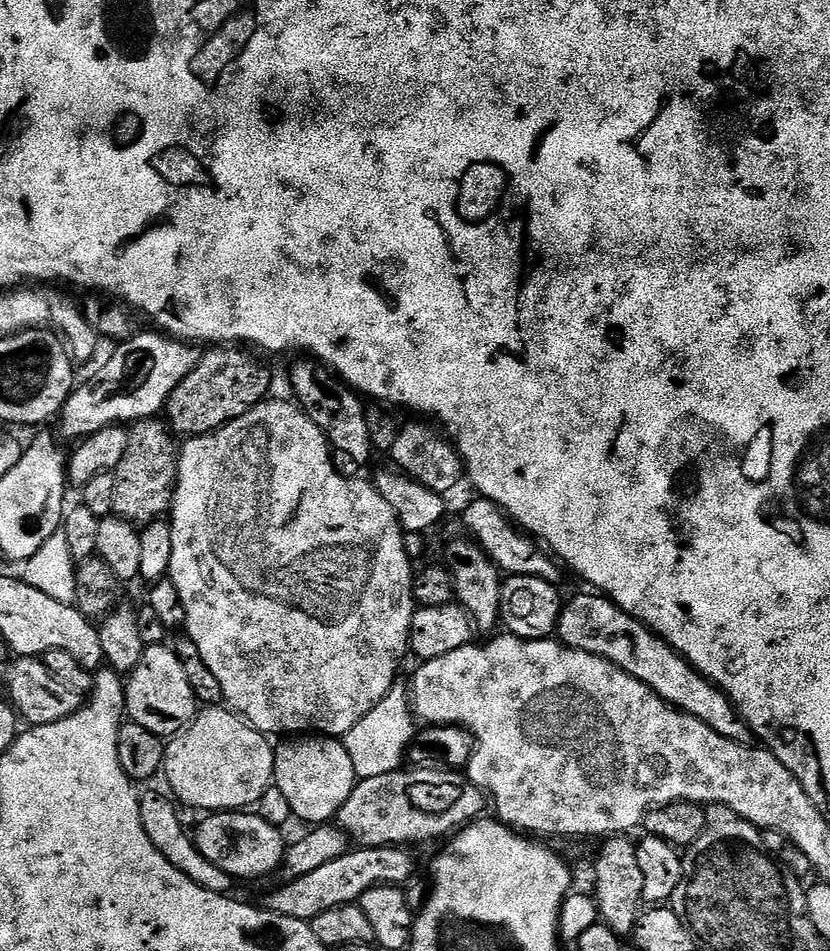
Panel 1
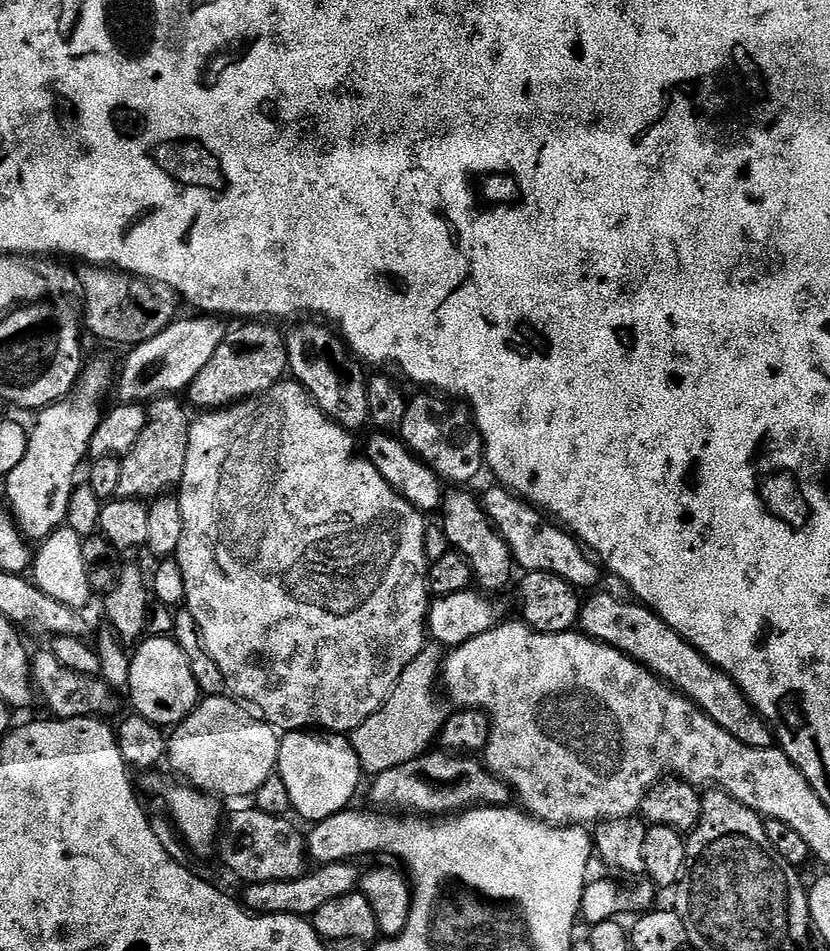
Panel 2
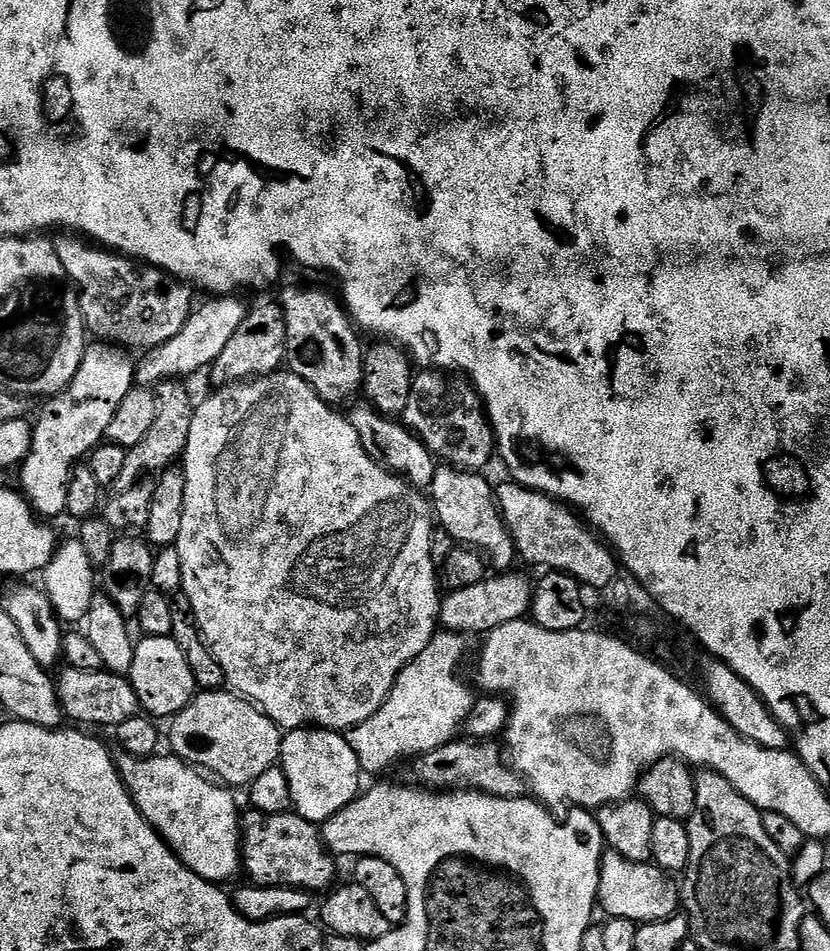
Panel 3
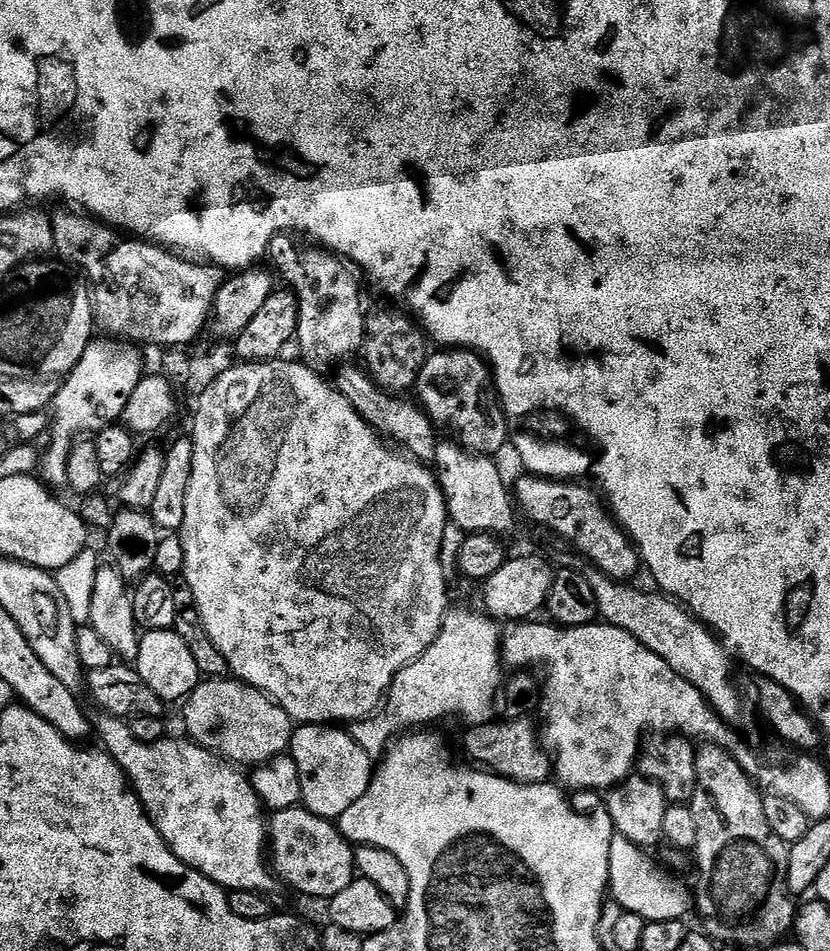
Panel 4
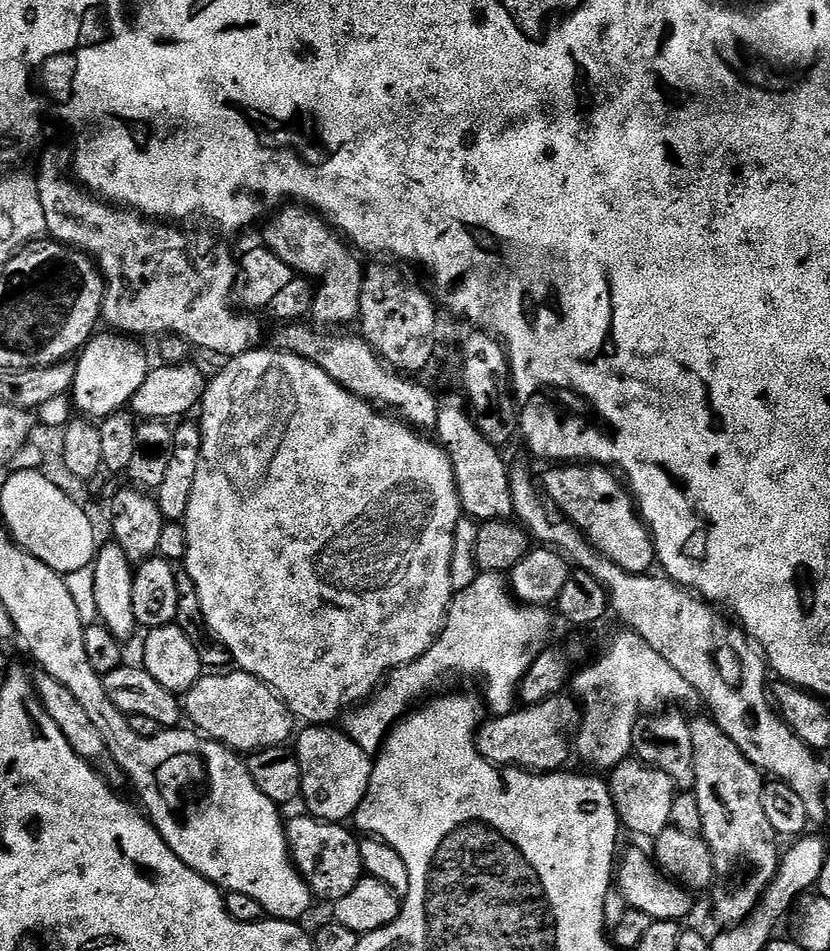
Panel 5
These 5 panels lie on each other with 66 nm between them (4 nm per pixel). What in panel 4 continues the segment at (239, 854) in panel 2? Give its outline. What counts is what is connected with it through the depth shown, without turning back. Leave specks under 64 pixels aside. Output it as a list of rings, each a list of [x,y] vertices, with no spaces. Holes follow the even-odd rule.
[[[297,806],[271,813],[266,824],[266,852],[273,877],[304,896],[327,902],[357,879],[356,848],[340,835],[333,821],[323,820],[309,808]]]

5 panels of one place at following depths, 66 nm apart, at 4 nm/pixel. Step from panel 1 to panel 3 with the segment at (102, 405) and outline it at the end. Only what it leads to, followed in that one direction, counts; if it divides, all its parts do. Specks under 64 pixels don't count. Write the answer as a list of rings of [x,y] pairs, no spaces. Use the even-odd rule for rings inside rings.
[[[233,294],[230,296],[217,296],[208,298],[204,305],[197,307],[189,316],[186,326],[181,332],[176,334],[170,342],[166,342],[162,346],[153,348],[143,353],[144,361],[141,359],[136,366],[136,384],[140,386],[158,386],[163,380],[178,380],[181,378],[189,378],[195,372],[211,369],[215,360],[225,349],[226,344],[237,333],[238,328],[242,326],[243,320],[248,316],[249,309],[244,308],[244,304],[240,301],[239,295]]]

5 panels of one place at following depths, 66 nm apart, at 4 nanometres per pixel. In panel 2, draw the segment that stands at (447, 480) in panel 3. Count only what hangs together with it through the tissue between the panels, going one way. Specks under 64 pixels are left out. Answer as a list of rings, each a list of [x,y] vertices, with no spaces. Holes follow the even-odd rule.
[[[452,490],[445,495],[442,505],[444,520],[442,527],[449,545],[464,557],[464,561],[472,568],[475,587],[484,594],[500,592],[512,580],[514,561],[512,551],[503,537],[496,531],[492,520],[484,512],[483,503],[476,500],[468,490]]]

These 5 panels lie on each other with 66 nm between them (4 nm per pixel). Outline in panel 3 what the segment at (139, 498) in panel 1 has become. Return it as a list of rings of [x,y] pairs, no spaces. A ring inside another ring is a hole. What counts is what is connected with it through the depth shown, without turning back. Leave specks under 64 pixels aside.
[[[183,379],[163,380],[155,389],[156,398],[160,405],[160,410],[154,420],[154,426],[138,442],[138,446],[127,449],[125,454],[125,465],[122,474],[119,475],[114,485],[116,492],[130,490],[135,484],[141,483],[148,475],[159,474],[165,468],[171,468],[183,457],[186,450],[186,442],[190,442],[190,422],[194,418],[196,409],[194,399],[188,393],[188,388]]]

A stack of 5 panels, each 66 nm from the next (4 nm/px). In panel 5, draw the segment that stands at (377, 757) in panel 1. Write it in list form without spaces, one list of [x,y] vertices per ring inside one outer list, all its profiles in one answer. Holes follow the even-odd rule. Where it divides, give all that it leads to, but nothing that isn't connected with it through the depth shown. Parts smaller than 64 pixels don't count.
[[[480,572],[470,586],[453,595],[444,629],[430,650],[414,662],[395,668],[384,677],[375,694],[347,709],[342,716],[342,731],[367,756],[375,757],[393,725],[413,705],[435,693],[439,689],[436,687],[452,675],[477,676],[484,683],[483,699],[487,707],[489,704],[493,708],[496,716],[513,711],[518,704],[517,686],[531,664],[526,650],[539,649],[546,642],[544,640],[550,630],[547,612],[541,605],[520,604],[510,591],[509,581],[501,573]]]

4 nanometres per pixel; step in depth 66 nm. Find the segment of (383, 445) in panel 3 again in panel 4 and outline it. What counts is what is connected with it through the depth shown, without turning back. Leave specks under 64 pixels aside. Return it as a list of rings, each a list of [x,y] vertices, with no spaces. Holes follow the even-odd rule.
[[[352,366],[341,367],[335,373],[336,380],[334,379],[336,391],[343,394],[346,402],[350,402],[350,406],[354,406],[361,418],[385,441],[399,446],[407,455],[421,462],[435,461],[438,429],[427,411],[411,399],[408,401],[408,398],[397,398],[391,392],[381,392],[380,387],[373,382],[363,367],[348,367]]]

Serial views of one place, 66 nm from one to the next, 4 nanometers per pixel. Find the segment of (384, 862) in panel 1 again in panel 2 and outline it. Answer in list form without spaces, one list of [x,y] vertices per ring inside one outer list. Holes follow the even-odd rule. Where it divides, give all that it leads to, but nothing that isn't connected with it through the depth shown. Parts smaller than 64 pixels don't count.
[[[341,862],[339,864],[322,864],[319,865],[311,874],[305,873],[299,880],[283,880],[282,882],[258,882],[257,884],[247,885],[243,890],[244,897],[242,903],[249,912],[257,916],[277,916],[278,914],[286,914],[287,916],[303,916],[311,918],[321,906],[326,906],[326,902],[334,902],[334,898],[342,898],[342,894],[350,894],[357,891],[361,869],[356,869],[357,865],[352,862]]]

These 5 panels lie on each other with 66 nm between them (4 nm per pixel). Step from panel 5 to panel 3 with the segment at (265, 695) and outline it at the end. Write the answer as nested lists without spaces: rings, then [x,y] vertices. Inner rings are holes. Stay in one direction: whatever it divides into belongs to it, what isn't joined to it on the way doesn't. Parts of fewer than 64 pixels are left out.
[[[231,690],[201,691],[179,714],[171,717],[170,724],[171,751],[233,789],[250,786],[266,770],[277,767],[282,729],[252,701]]]

